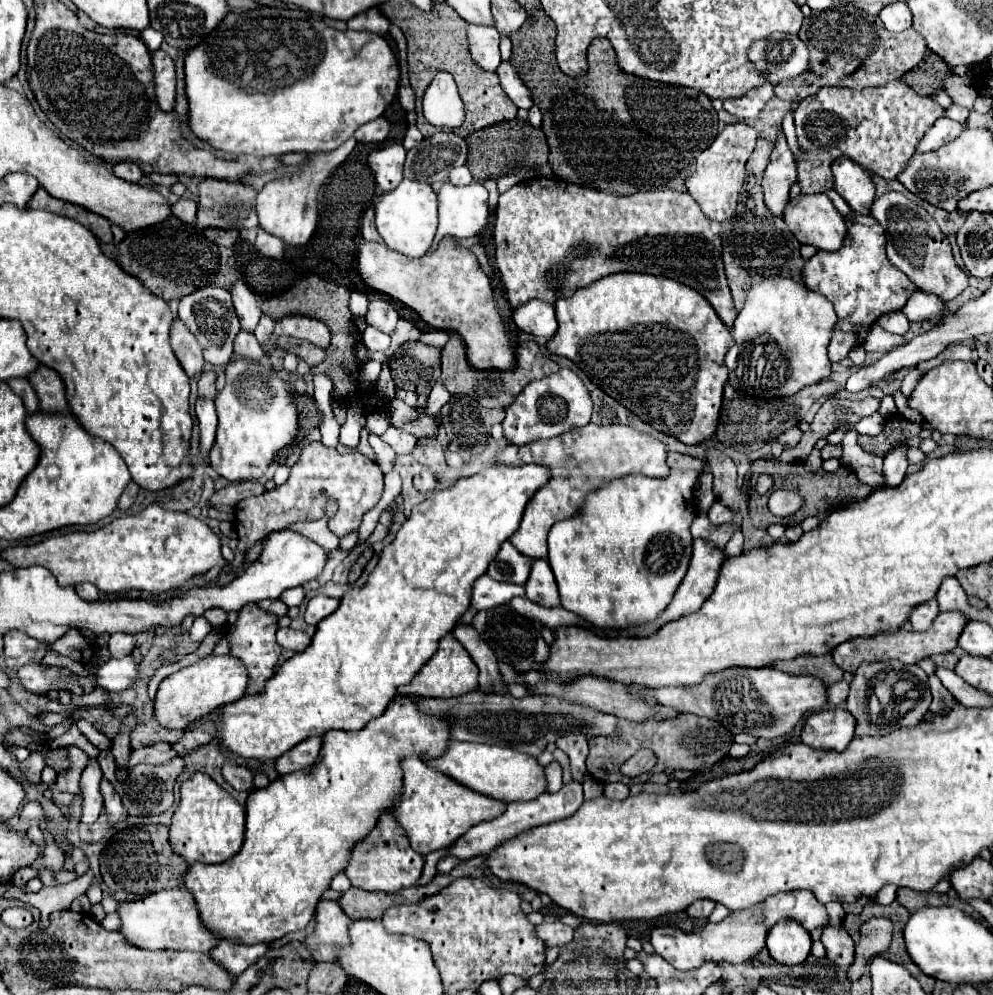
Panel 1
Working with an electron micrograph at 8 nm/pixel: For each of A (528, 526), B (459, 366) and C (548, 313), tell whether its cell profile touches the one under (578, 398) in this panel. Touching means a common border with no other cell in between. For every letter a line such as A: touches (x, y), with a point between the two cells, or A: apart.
A: touches (547, 438)
B: touches (529, 383)
C: apart

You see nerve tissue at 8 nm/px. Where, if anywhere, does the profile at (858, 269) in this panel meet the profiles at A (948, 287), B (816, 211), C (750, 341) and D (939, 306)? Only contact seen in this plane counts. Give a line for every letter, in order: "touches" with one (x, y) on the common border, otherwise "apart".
A: touches (902, 271)
B: touches (839, 247)
C: touches (834, 311)
D: touches (908, 300)

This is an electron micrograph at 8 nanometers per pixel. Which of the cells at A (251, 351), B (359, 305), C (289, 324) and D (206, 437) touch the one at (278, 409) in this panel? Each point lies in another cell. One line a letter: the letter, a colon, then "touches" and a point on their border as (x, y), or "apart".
A: touches (250, 359)
B: apart
C: apart
D: touches (216, 428)

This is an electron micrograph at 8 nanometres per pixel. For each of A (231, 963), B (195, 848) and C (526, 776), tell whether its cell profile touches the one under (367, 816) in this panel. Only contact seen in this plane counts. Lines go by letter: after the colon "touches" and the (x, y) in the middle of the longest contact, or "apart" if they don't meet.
A: touches (244, 943)
B: touches (235, 853)
C: touches (439, 755)

